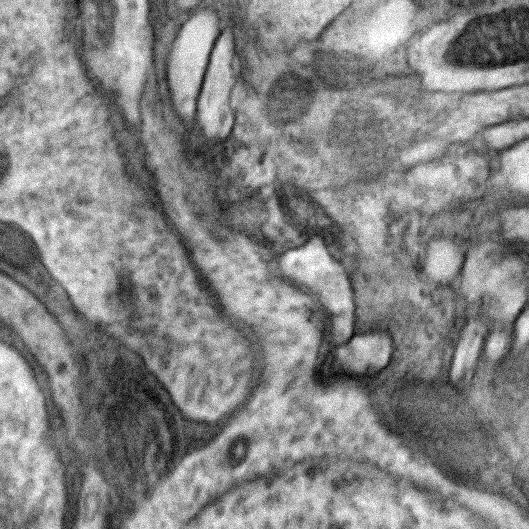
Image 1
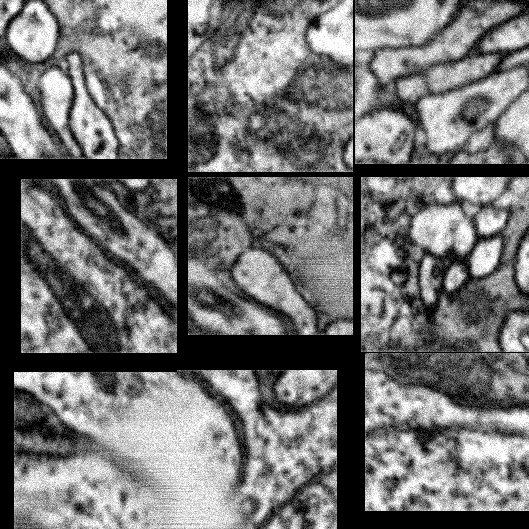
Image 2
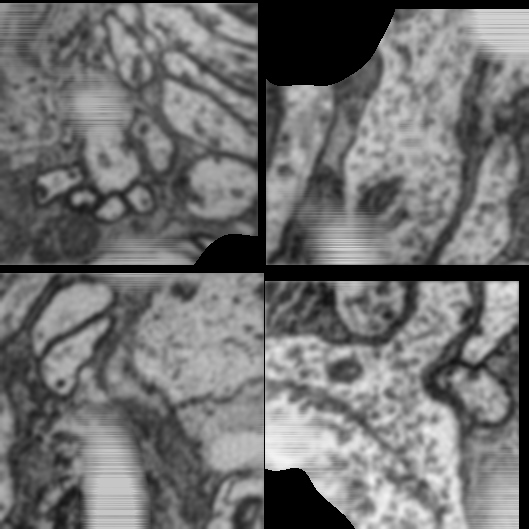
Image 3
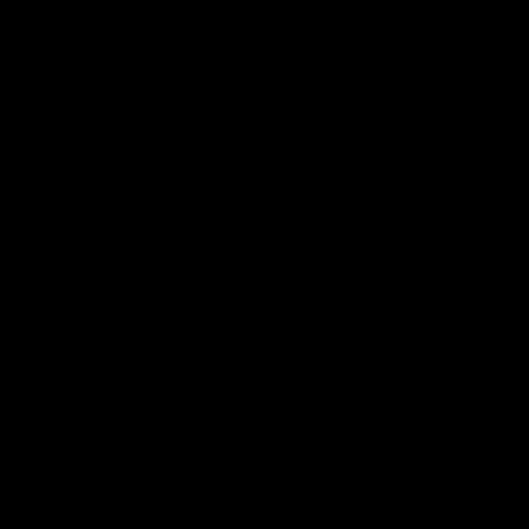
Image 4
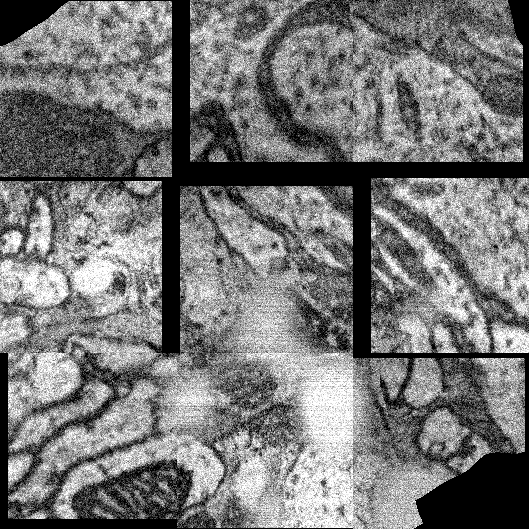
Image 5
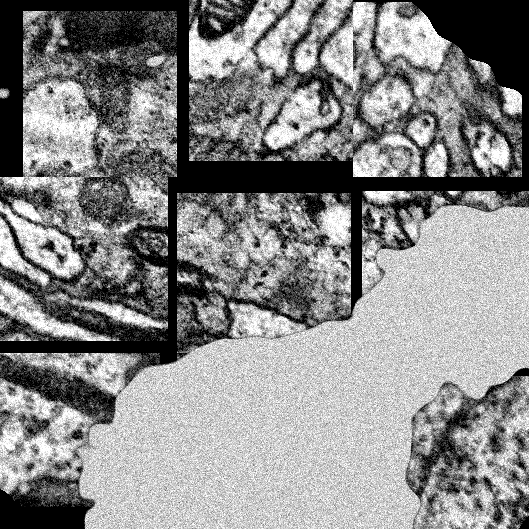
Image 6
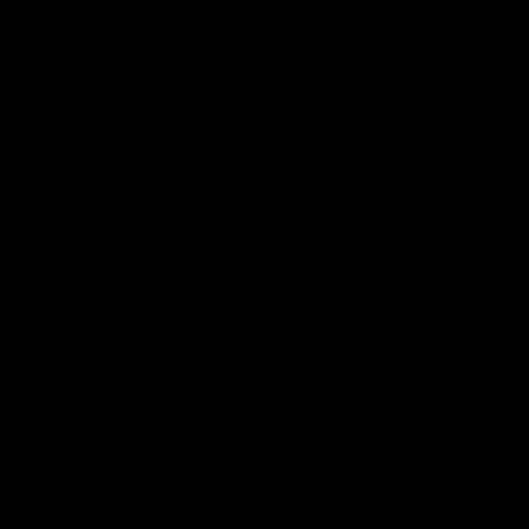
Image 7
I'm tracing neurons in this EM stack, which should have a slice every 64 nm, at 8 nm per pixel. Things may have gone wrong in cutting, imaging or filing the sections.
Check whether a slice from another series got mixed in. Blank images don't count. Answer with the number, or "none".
none

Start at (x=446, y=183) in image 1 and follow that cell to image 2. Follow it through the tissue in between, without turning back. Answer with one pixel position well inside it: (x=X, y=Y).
(x=376, y=136)

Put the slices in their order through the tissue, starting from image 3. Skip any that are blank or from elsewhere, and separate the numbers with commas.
3, 1, 5, 6, 2

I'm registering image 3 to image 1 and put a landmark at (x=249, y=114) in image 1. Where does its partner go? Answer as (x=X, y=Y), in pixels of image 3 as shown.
(x=91, y=398)

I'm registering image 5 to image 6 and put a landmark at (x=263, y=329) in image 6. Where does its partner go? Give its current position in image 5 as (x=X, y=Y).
(x=248, y=237)

